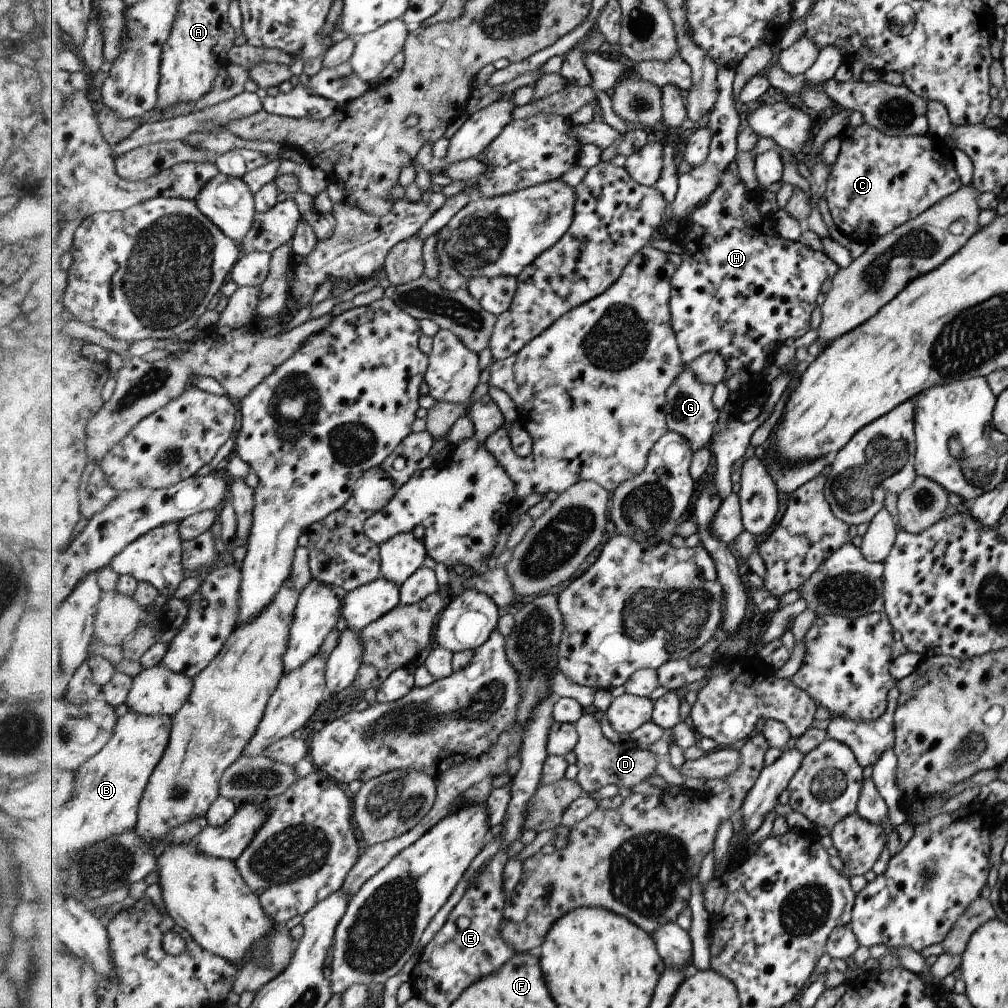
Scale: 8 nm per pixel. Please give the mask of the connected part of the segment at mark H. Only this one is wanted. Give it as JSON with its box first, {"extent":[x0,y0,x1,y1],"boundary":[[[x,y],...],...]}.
{"extent":[671,168,839,401],"boundary":[[[729,168],[713,196],[697,206],[683,224],[689,226],[681,227],[675,236],[683,248],[679,270],[673,276],[671,312],[684,364],[691,364],[705,352],[719,352],[727,360],[724,380],[729,391],[745,392],[745,386],[749,386],[748,400],[755,401],[769,388],[765,370],[773,364],[779,347],[789,338],[801,338],[809,332],[815,296],[823,280],[832,279],[839,266],[803,242],[785,240],[779,234],[775,218],[759,212],[758,196],[753,196],[742,177]]]}

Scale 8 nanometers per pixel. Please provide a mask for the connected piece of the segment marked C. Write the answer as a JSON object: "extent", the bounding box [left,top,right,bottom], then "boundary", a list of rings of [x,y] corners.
{"extent":[824,123,960,246],"boundary":[[[865,123],[855,128],[845,125],[839,137],[841,148],[835,162],[831,164],[824,198],[836,232],[850,242],[859,242],[865,246],[871,244],[879,236],[891,232],[945,196],[953,194],[960,186],[953,164],[953,149],[945,143],[945,139],[928,133],[921,136],[889,136],[888,133],[877,132],[877,128],[871,128]]]}

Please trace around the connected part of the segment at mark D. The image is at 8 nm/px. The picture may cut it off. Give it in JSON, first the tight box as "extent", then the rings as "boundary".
{"extent":[575,714,661,792],"boundary":[[[582,714],[576,724],[579,732],[579,744],[575,747],[576,764],[580,771],[577,775],[578,783],[585,788],[586,792],[597,792],[603,786],[615,784],[618,788],[633,788],[641,782],[645,782],[649,776],[657,774],[657,764],[661,761],[658,756],[649,750],[641,750],[635,740],[624,743],[611,742],[597,720],[597,716],[592,714]]]}

